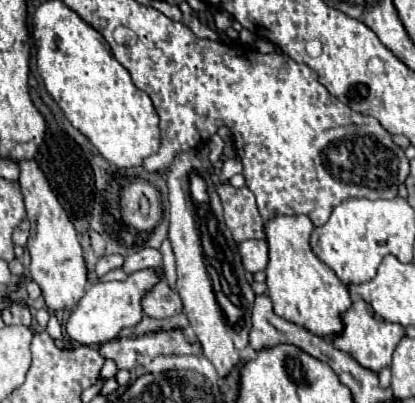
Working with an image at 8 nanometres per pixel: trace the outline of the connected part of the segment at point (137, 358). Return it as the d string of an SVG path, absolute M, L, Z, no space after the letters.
M156 331L136 339L112 339L100 347L104 359L114 359L118 369L148 365L158 355L200 355L198 343L188 343L180 331Z

